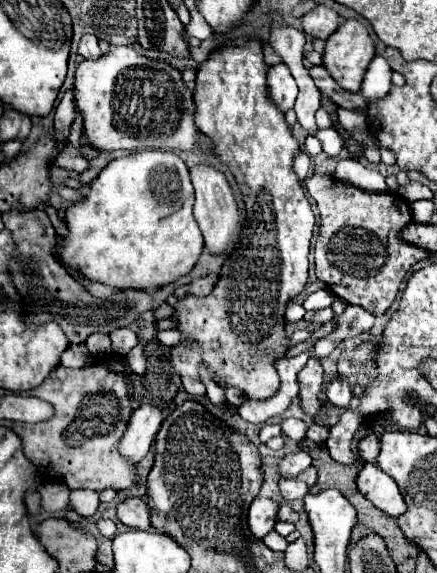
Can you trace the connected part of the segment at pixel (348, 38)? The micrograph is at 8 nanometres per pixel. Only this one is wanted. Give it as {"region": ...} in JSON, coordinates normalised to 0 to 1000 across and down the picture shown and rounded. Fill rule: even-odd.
{"region":[[[789,35],[748,66],[739,115],[799,161],[822,161],[844,108],[858,101],[858,77],[822,35]]]}

